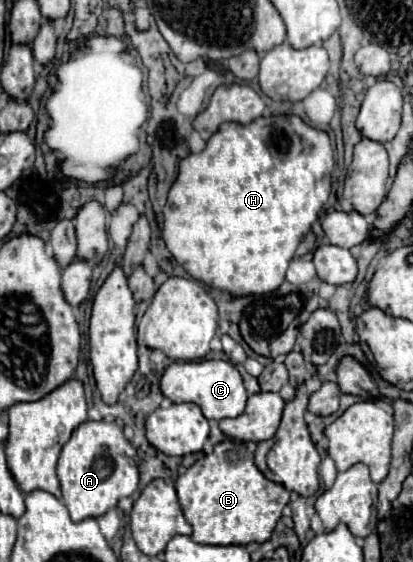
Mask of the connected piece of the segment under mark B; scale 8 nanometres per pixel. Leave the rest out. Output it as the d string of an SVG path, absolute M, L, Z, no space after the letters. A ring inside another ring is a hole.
M229 438L217 444L211 454L199 458L183 476L179 476L175 488L183 514L193 528L191 540L195 540L197 544L239 544L239 546L247 546L253 542L261 544L271 538L277 520L281 520L281 510L289 502L287 488L267 480L255 466L253 454L247 450L247 446L239 440Z

